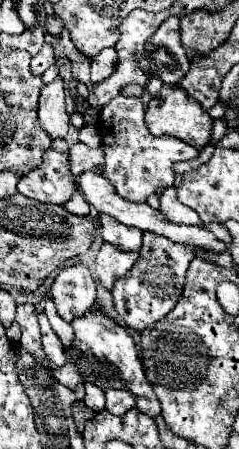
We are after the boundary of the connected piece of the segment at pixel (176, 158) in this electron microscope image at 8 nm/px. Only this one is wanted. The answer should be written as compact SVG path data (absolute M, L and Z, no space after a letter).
M115 96L99 112L99 130L103 134L105 166L101 176L115 186L117 194L131 202L145 202L145 198L159 188L167 188L175 180L173 166L181 160L193 160L199 150L185 144L183 140L169 136L153 136L145 126L143 102L137 96Z

